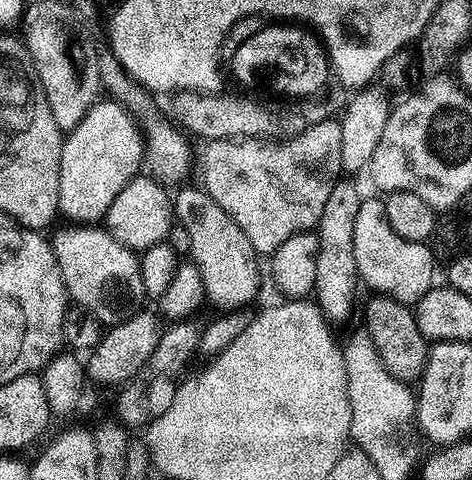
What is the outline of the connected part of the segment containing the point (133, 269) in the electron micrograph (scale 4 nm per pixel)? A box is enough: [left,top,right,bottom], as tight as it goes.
[51,222,147,325]

